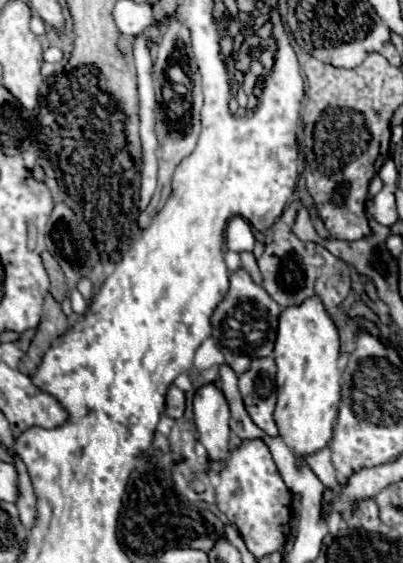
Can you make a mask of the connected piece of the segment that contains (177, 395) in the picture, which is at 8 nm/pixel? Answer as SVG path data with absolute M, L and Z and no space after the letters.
M169 387L167 391L167 401L165 401L165 415L179 419L183 417L183 409L185 409L185 393L179 391L177 387Z

